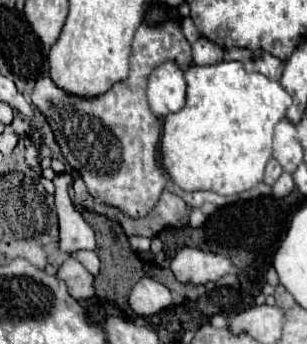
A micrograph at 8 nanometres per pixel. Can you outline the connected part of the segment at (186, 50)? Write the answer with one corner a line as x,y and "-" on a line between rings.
166,20
164,24
158,24
158,26
142,24
136,30
136,36
132,42
128,78
122,82
116,82
108,92
104,92
96,98
78,98
74,94
68,94
66,90
58,88
48,74
44,78
36,80
36,84
32,88
32,104
46,116
46,120
54,132
54,138
62,150
62,156
82,176
82,180
88,188
88,194
100,204
118,208
128,218
144,218
146,214
150,214
150,210
156,206
156,202
164,190
164,184
166,184
166,176
164,176
162,168
158,166
158,144
160,144
162,124
150,112
148,102
146,102
148,76
150,76
152,68
158,68
166,60
174,60
182,70
186,70
192,62
190,44
188,44
188,40
184,42
182,28
174,20

